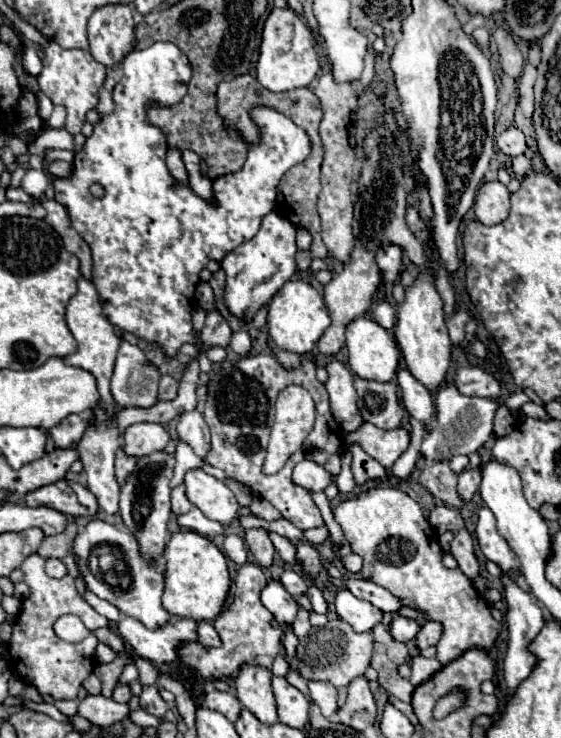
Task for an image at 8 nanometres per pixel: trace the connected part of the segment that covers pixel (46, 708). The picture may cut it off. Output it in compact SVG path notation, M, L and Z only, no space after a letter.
M25 702L25 706L29 708L35 708L37 712L43 712L43 714L49 714L51 718L59 720L59 722L69 722L69 718L65 714L61 714L53 704L35 704L35 702Z

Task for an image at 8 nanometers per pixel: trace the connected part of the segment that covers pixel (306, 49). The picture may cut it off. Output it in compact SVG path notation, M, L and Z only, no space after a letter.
M273 8L263 28L261 52L259 52L259 62L257 62L257 80L271 92L287 92L299 86L309 86L319 72L315 40L309 40L309 38L301 42L291 40L295 18L297 16L291 8L285 8L285 10Z

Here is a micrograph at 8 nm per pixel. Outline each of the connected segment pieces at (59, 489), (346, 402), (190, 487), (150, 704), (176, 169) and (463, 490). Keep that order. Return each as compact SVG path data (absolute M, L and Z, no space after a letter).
M57 480L53 484L41 486L23 496L23 504L37 508L49 506L69 516L93 516L97 512L97 500L93 492L73 480Z
M329 362L327 372L329 372L329 380L325 388L329 392L333 418L345 432L353 432L355 428L363 424L363 416L357 408L357 392L353 388L353 374L341 362Z
M195 468L185 474L187 498L195 504L207 518L231 526L237 520L239 504L233 492L215 476L205 474L201 468Z
M143 686L141 690L141 696L139 696L139 704L145 712L157 716L157 718L163 718L165 712L167 712L167 704L165 700L159 696L159 688L157 686Z
M169 148L169 152L167 152L167 168L169 168L171 176L173 176L179 184L189 186L189 174L187 174L185 164L183 164L183 160L181 160L181 150L171 150L171 148Z
M471 468L471 470L465 470L459 474L459 494L463 496L463 500L471 500L473 494L477 492L479 488L479 482L481 482L481 470L479 468Z

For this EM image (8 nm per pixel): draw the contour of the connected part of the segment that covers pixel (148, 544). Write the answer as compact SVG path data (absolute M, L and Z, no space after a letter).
M165 450L153 452L149 456L141 456L137 460L133 474L129 474L125 484L121 486L119 514L121 514L127 530L139 540L139 546L143 548L143 554L149 560L157 560L161 548L169 540L169 532L167 532L167 520L171 514L169 480L173 478L173 468L175 468L175 456L167 454Z

